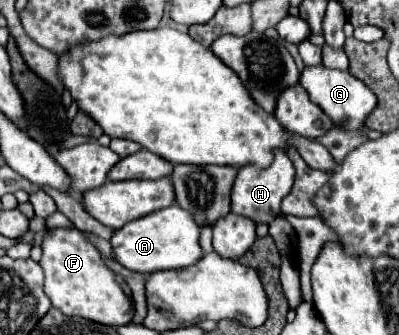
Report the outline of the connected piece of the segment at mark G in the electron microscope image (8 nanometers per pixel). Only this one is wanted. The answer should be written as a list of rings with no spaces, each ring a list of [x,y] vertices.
[[[307,66],[299,82],[307,90],[311,102],[315,102],[323,112],[327,112],[327,116],[331,116],[333,122],[343,124],[351,132],[365,128],[367,116],[375,110],[375,104],[377,104],[375,94],[363,82],[355,80],[355,76],[351,76],[349,72],[329,70],[325,66]]]

